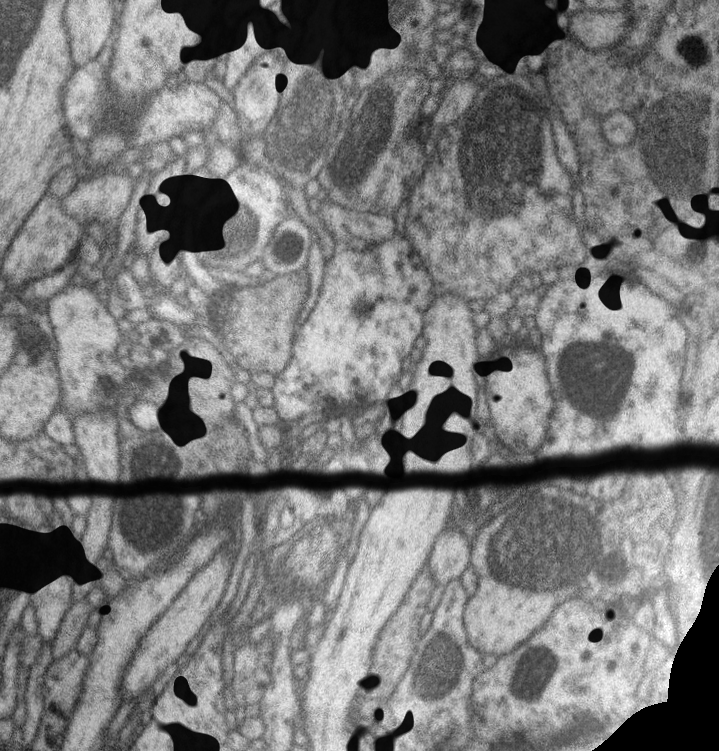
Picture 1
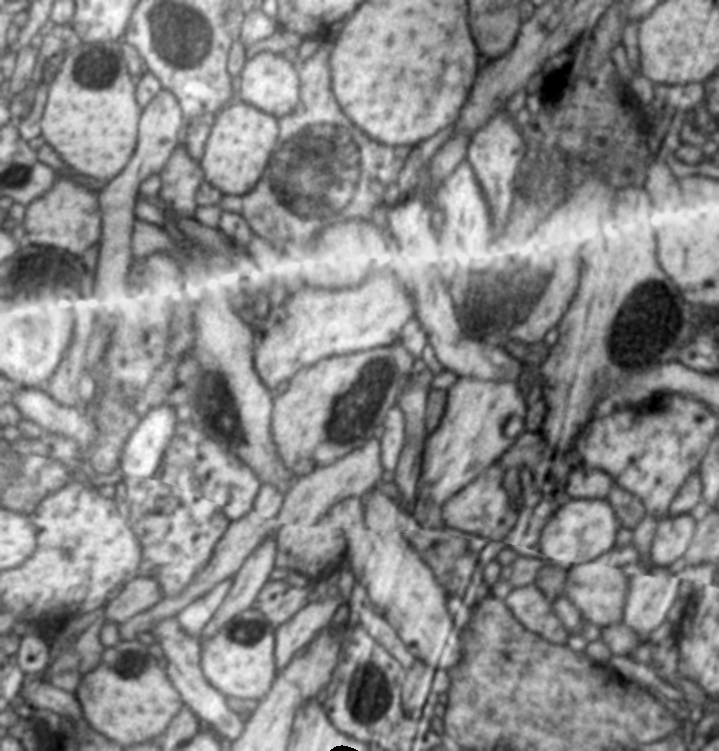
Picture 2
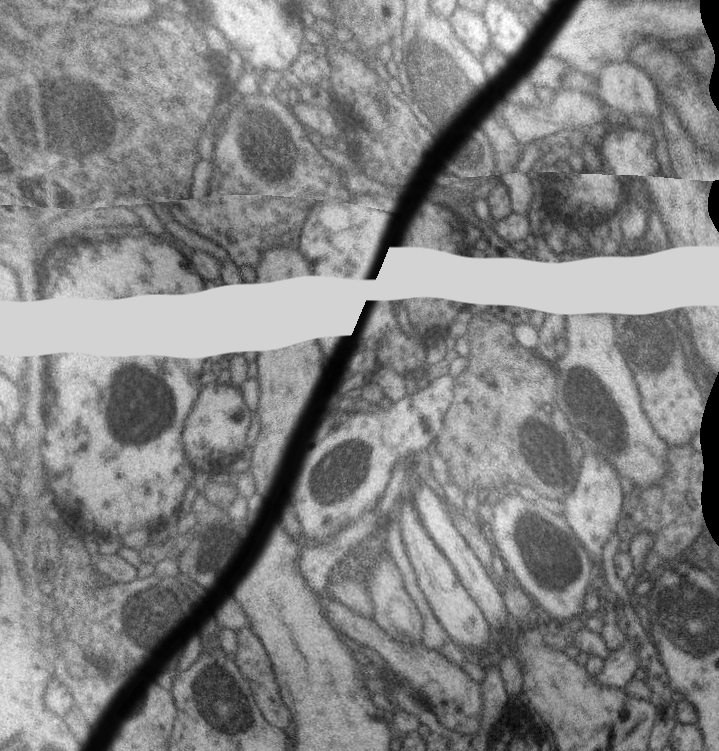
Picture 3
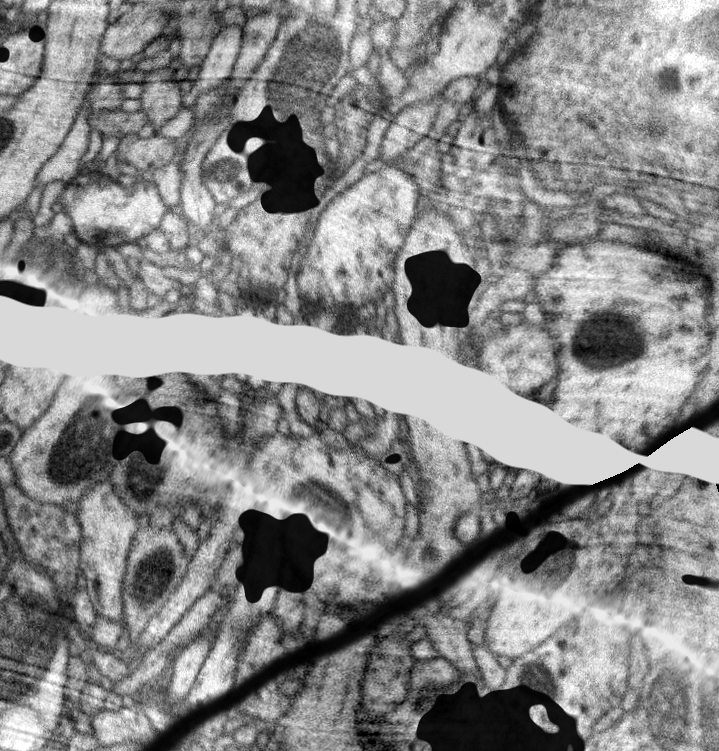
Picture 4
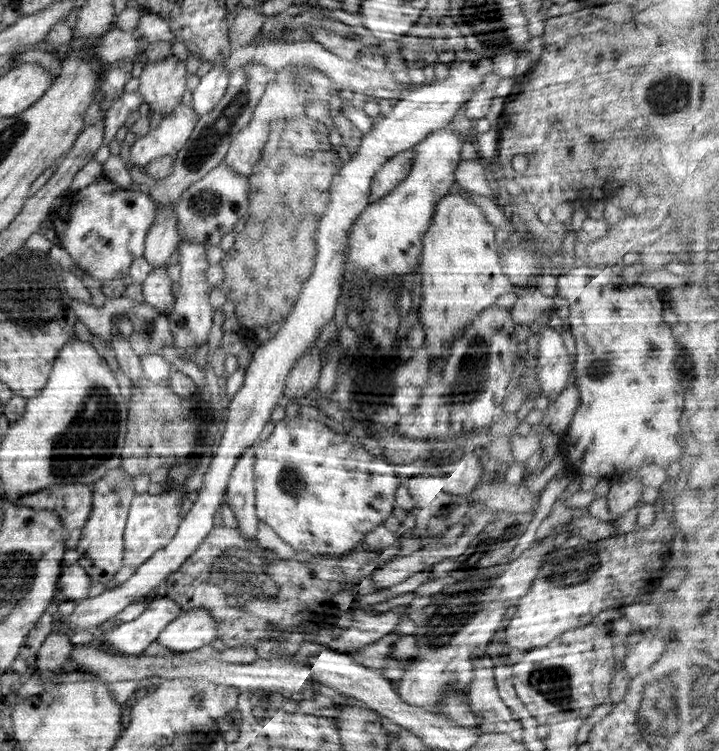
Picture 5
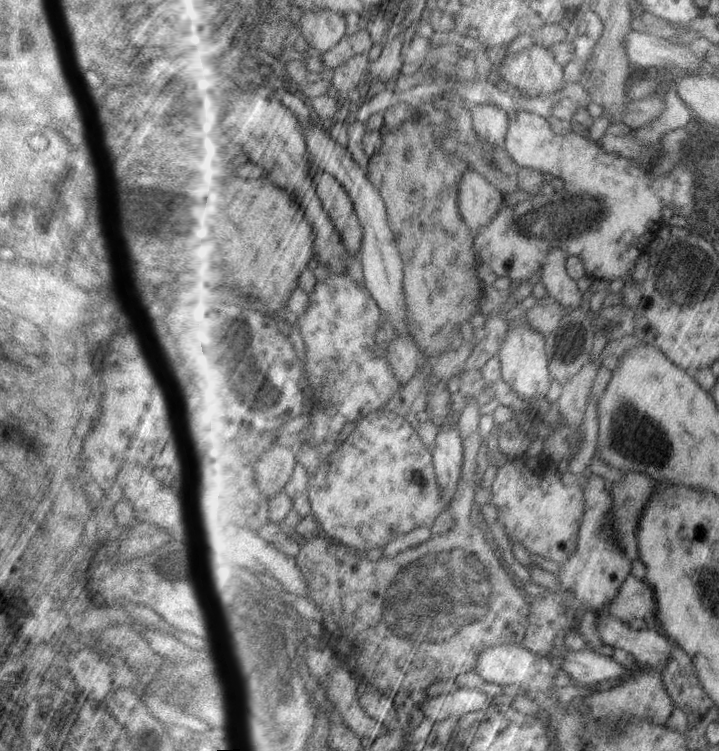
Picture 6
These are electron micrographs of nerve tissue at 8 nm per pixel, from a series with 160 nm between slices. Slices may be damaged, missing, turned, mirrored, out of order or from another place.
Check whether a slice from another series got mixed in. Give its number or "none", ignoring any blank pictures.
2

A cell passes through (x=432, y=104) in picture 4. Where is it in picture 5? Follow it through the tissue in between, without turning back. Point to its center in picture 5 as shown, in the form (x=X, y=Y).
(x=393, y=172)

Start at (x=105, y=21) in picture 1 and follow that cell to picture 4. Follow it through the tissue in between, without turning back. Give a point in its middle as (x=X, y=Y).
(x=12, y=72)

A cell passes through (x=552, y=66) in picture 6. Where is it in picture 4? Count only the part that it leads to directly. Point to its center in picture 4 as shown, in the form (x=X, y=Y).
(x=160, y=97)

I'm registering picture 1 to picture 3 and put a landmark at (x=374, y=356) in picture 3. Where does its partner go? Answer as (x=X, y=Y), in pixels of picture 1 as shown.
(x=322, y=381)

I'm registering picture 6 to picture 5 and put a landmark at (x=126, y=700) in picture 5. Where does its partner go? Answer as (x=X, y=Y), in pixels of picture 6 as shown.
(x=563, y=723)

